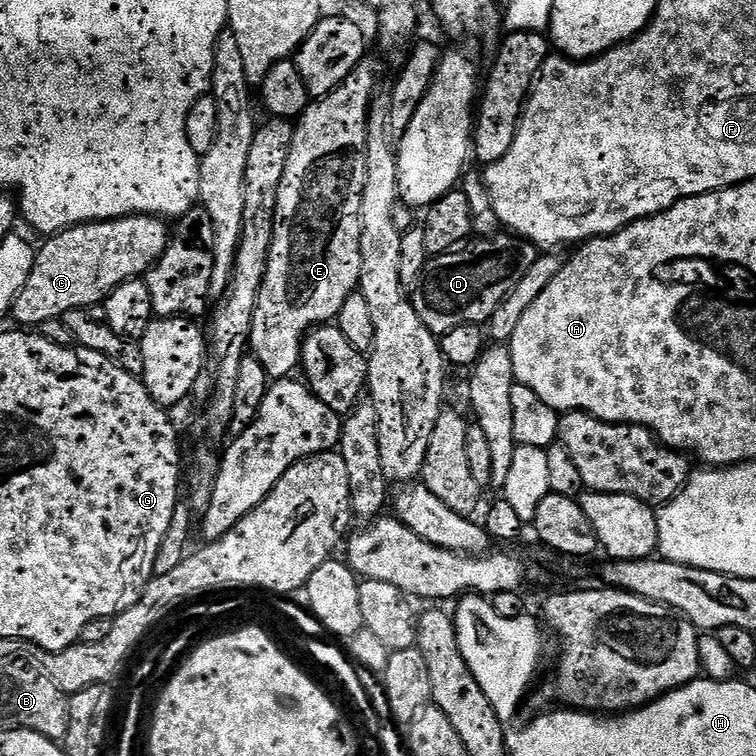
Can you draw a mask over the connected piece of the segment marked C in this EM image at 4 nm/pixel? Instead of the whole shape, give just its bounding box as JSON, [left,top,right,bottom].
[10,214,170,326]

